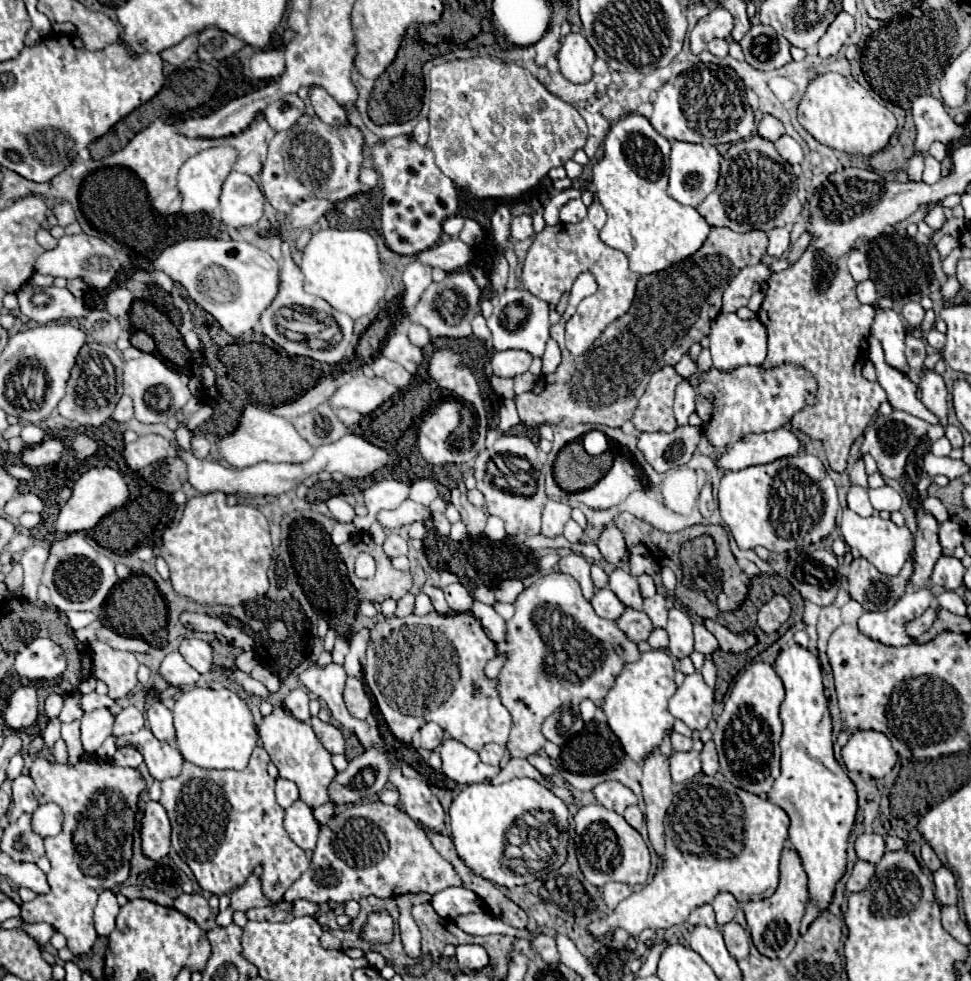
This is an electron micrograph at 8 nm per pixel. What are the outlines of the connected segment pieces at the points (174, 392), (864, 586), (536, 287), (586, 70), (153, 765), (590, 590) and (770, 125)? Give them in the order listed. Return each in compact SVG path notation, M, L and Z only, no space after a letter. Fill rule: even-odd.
M141 354L139 358L135 360L125 360L125 366L123 366L123 388L125 388L125 394L131 396L133 400L133 406L135 406L135 418L139 422L147 422L147 424L153 424L153 422L163 422L165 420L165 414L167 412L159 412L159 410L151 410L143 398L143 394L151 388L151 386L165 386L171 394L171 406L169 406L169 414L171 410L177 410L177 408L183 408L187 404L187 400L191 398L191 392L185 384L185 378L181 374L177 374L175 370L167 368L163 364L163 360L155 354Z
M857 558L851 562L851 570L847 574L849 594L865 610L885 612L903 596L911 574L913 574L911 560L903 566L903 570L897 576L885 576L865 558Z
M593 202L589 206L589 214L577 224L561 222L557 226L545 226L545 230L535 236L535 242L529 248L523 266L521 286L551 306L559 304L561 296L571 290L573 282L581 272L593 274L597 282L597 292L593 296L583 298L573 318L565 324L565 346L573 356L579 356L585 350L589 350L593 342L603 334L603 330L631 308L635 288L639 282L639 276L629 270L627 256L615 248L609 248L599 238L603 224L605 224L605 210L599 202Z
M569 34L561 44L557 54L561 74L573 84L585 84L591 80L591 66L595 62L595 52L591 44L581 34Z
M141 728L135 734L117 738L117 744L133 744L145 758L149 774L155 780L173 778L181 772L183 756L173 744L165 744L153 736L149 728Z
M571 552L571 554L563 556L563 558L559 560L559 570L561 570L563 574L573 576L573 578L581 584L583 596L585 596L587 600L591 600L591 596L595 594L595 588L593 588L593 584L591 584L591 576L589 576L589 562L585 560L585 556L575 554L575 552Z
M765 114L763 120L759 122L757 132L759 132L763 138L769 138L771 142L775 142L775 140L779 140L779 138L785 134L785 128L783 128L783 124L781 124L775 116Z

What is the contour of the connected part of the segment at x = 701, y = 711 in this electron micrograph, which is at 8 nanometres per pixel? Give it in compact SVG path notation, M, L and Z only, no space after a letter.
M699 672L685 676L685 682L669 700L669 712L691 730L705 730L713 718L713 688L703 682Z

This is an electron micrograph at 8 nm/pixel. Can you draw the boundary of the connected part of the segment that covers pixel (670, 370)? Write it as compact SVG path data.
M665 366L651 376L649 386L633 412L633 424L639 432L673 432L677 428L673 416L673 392L681 380L683 378L673 366Z

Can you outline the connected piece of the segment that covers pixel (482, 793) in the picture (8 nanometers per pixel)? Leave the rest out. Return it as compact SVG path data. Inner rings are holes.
M515 778L503 784L469 784L465 786L451 802L449 806L449 818L451 818L451 838L455 844L457 856L481 878L513 888L517 886L517 874L503 866L503 850L505 850L505 832L513 826L513 822L523 816L529 810L547 810L553 812L557 820L557 828L560 830L558 847L551 858L549 869L560 868L567 859L567 847L569 845L568 818L569 810L561 798L557 798L553 792L543 788L531 778Z

